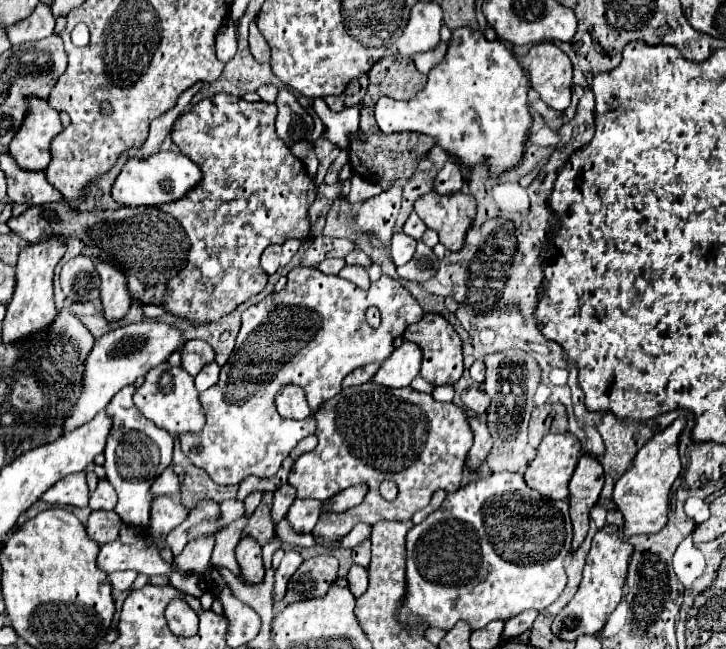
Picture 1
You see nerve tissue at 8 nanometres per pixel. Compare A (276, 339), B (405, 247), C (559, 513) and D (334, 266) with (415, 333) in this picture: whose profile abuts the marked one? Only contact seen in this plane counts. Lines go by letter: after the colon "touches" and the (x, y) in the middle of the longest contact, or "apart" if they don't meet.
A: touches (414, 323)
B: apart
C: apart
D: apart

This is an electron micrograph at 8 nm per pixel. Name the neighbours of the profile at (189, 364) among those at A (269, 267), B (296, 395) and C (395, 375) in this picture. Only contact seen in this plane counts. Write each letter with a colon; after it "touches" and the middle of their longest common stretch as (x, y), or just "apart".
A: apart
B: apart
C: apart

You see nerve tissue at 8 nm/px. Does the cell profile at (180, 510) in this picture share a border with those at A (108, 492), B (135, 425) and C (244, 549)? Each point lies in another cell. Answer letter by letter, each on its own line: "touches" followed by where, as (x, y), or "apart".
A: apart
B: touches (149, 516)
C: apart

